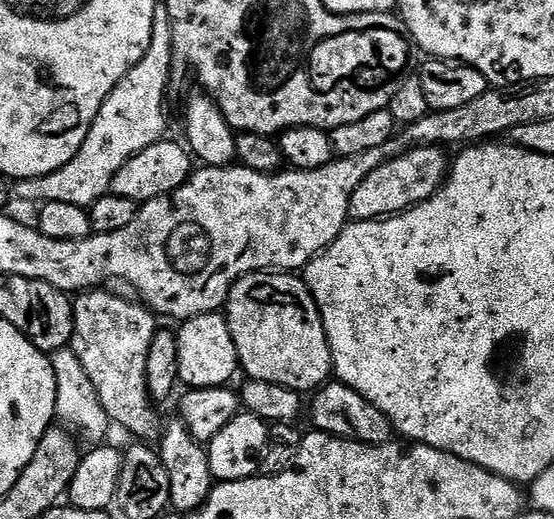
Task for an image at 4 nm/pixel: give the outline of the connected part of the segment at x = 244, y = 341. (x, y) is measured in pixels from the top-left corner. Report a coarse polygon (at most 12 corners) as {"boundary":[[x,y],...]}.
{"boundary":[[272,270],[229,291],[248,378],[302,393],[331,349],[304,278]]}

